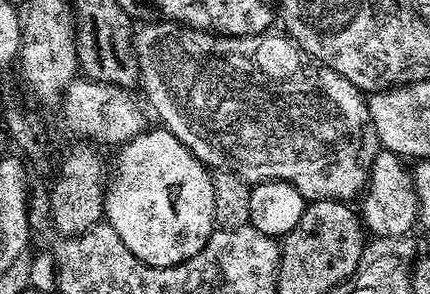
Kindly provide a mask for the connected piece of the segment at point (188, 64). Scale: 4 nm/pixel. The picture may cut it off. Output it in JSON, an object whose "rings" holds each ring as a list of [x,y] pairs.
{"rings":[[[157,18],[154,24],[145,24],[136,29],[133,37],[133,51],[137,57],[140,91],[145,91],[151,107],[157,111],[162,125],[168,128],[183,146],[187,146],[196,160],[201,161],[210,170],[231,171],[248,182],[283,180],[313,200],[352,201],[364,193],[373,171],[373,160],[379,151],[377,132],[373,129],[371,114],[366,97],[360,88],[354,86],[326,64],[308,56],[288,35],[276,36],[276,31],[263,32],[259,36],[217,36],[214,32],[204,32],[198,28],[189,28],[186,24],[176,23],[168,18]]]}

